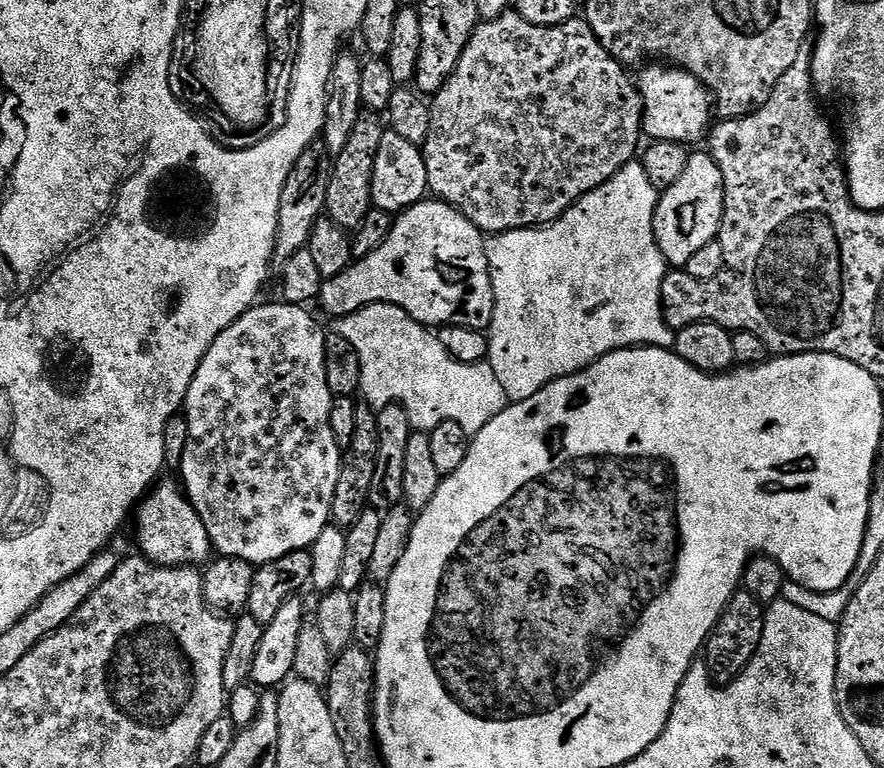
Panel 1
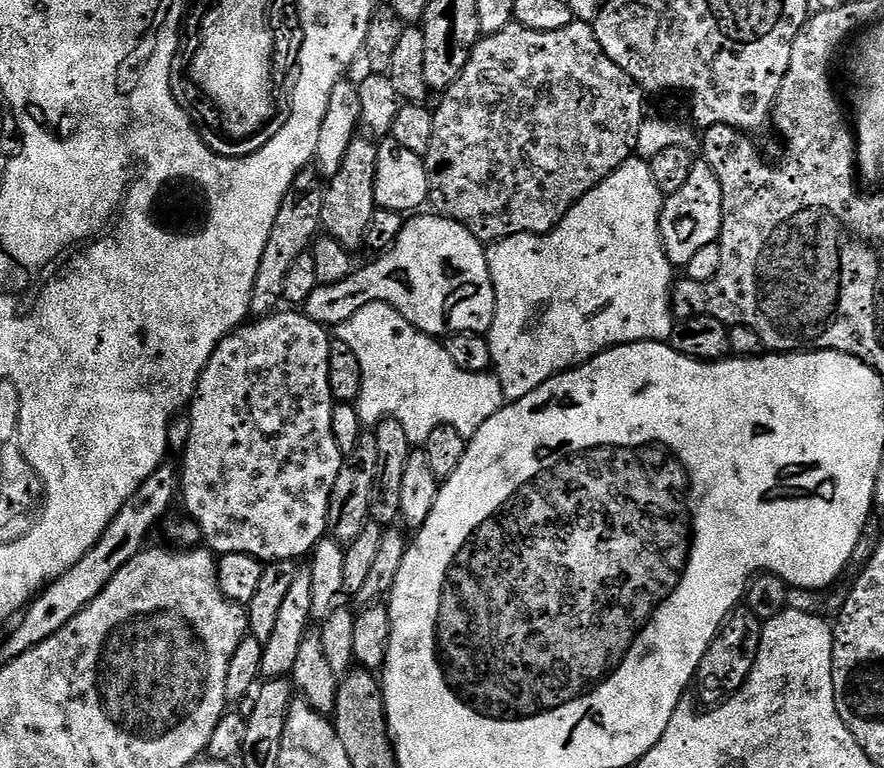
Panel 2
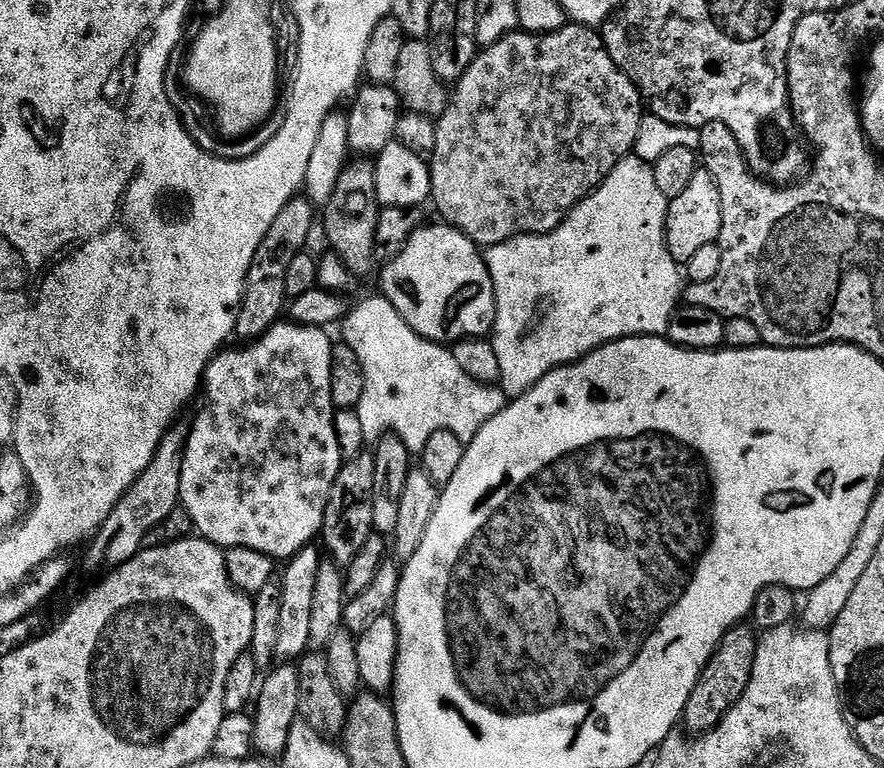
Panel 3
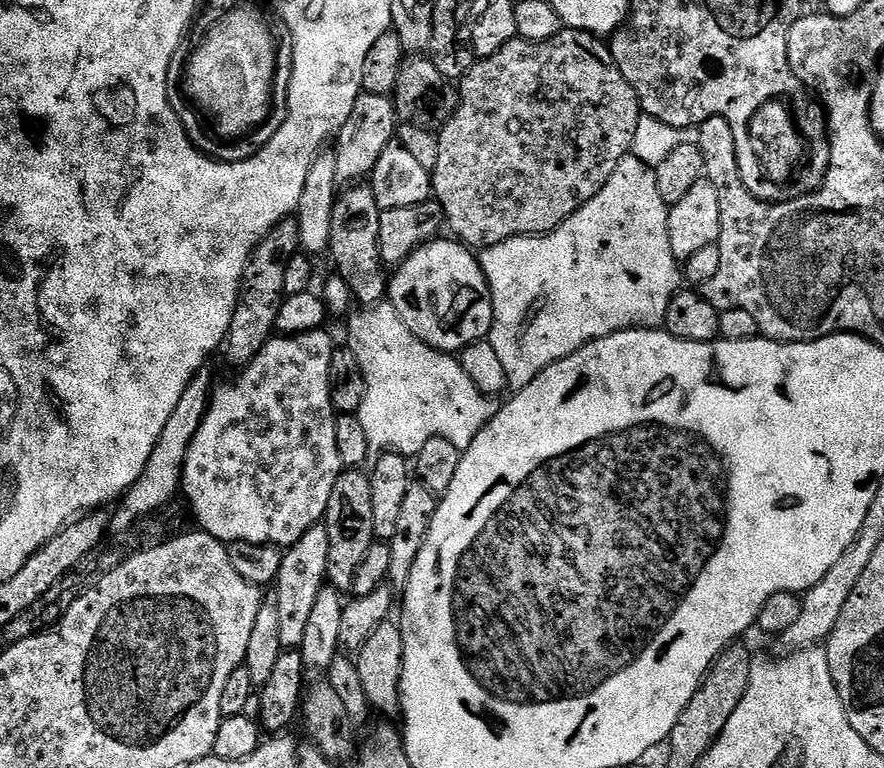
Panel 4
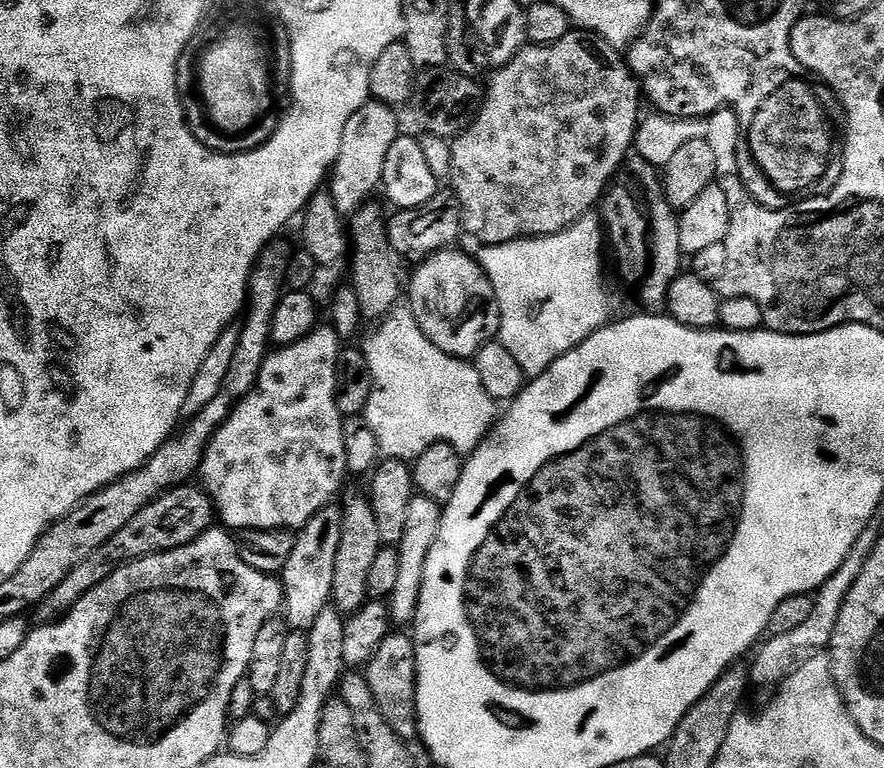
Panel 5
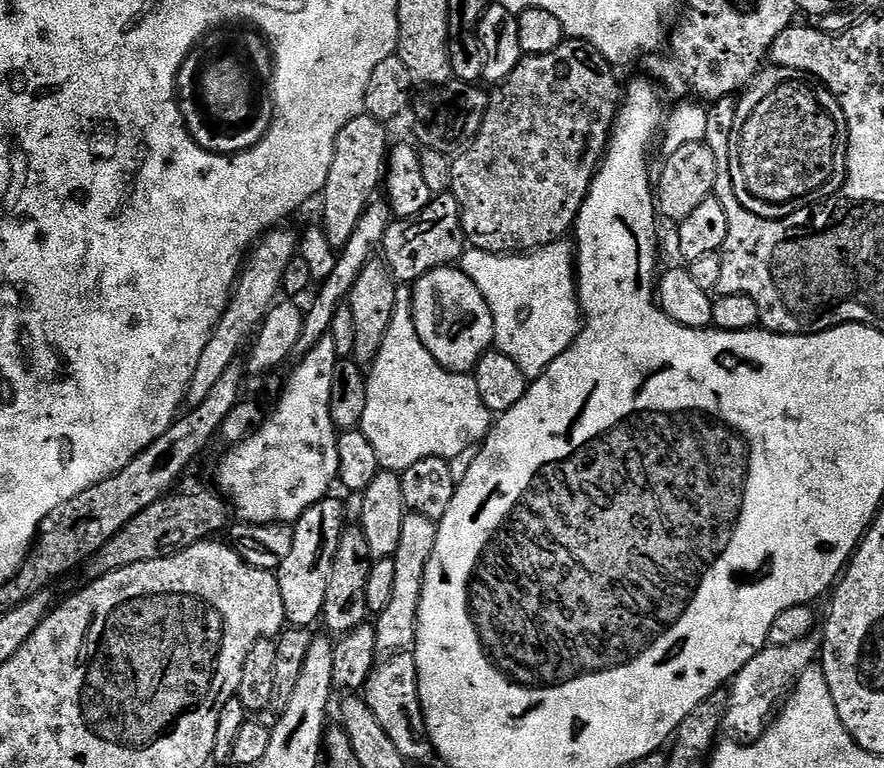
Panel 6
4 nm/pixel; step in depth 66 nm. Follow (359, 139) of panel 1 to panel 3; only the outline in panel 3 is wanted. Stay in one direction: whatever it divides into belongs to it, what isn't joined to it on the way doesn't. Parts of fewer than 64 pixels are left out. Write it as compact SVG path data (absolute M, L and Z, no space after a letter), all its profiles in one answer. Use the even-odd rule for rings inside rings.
M356 158L348 162L338 178L338 184L334 187L328 204L322 208L324 236L328 239L329 246L341 257L319 257L316 280L319 287L325 288L327 292L344 294L352 284L352 272L356 276L371 274L381 207L376 193L375 163L368 158Z

